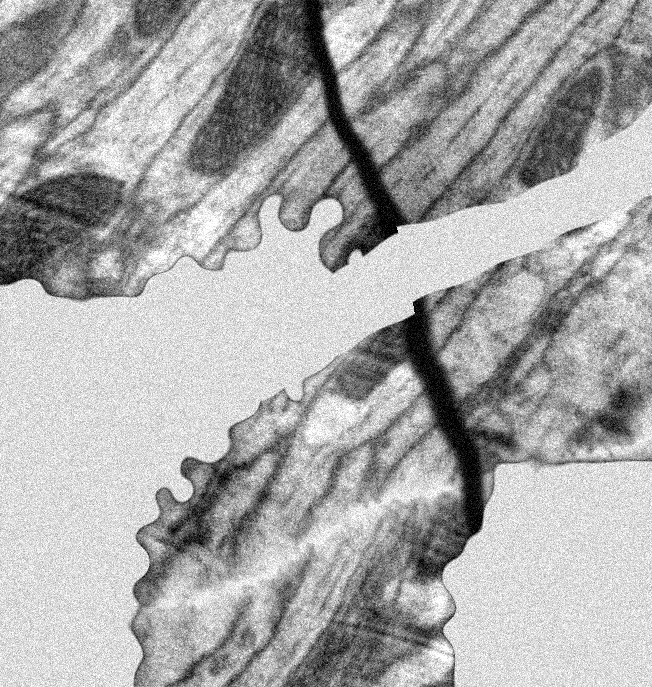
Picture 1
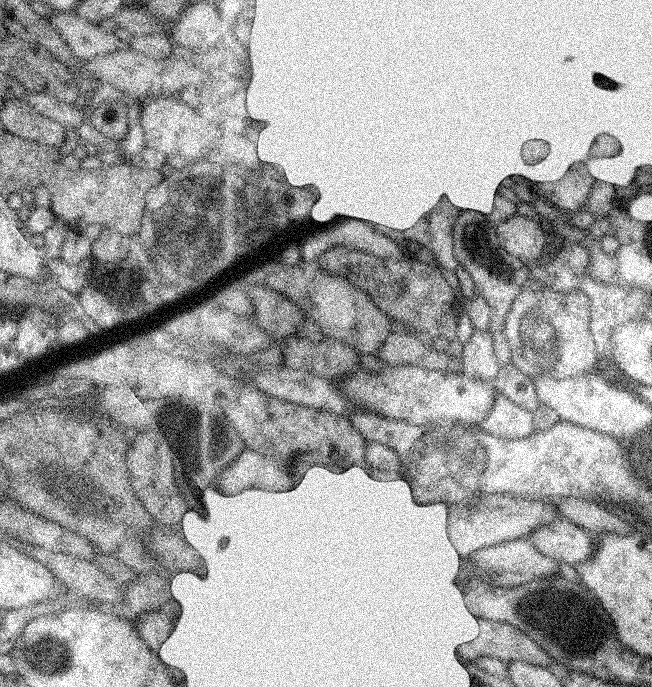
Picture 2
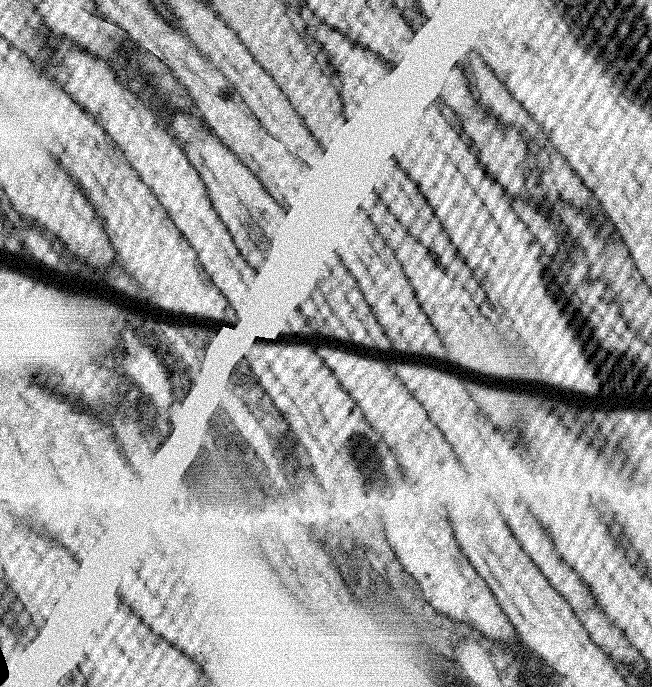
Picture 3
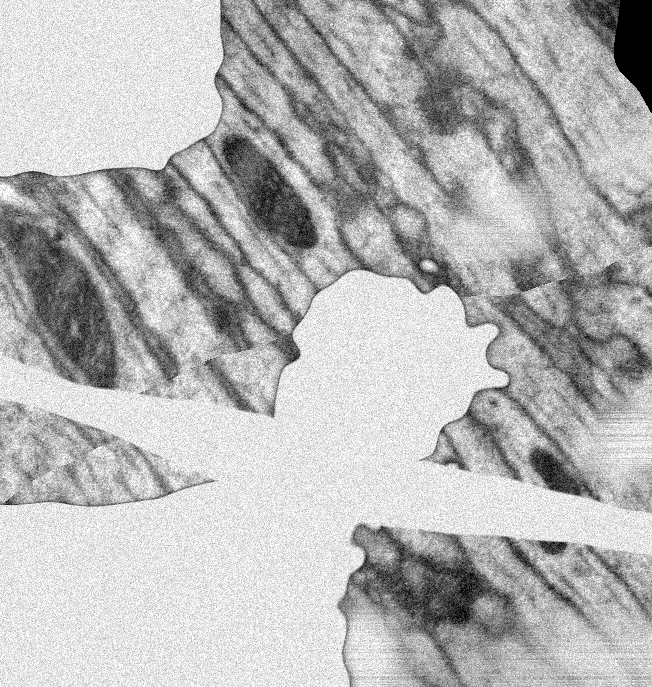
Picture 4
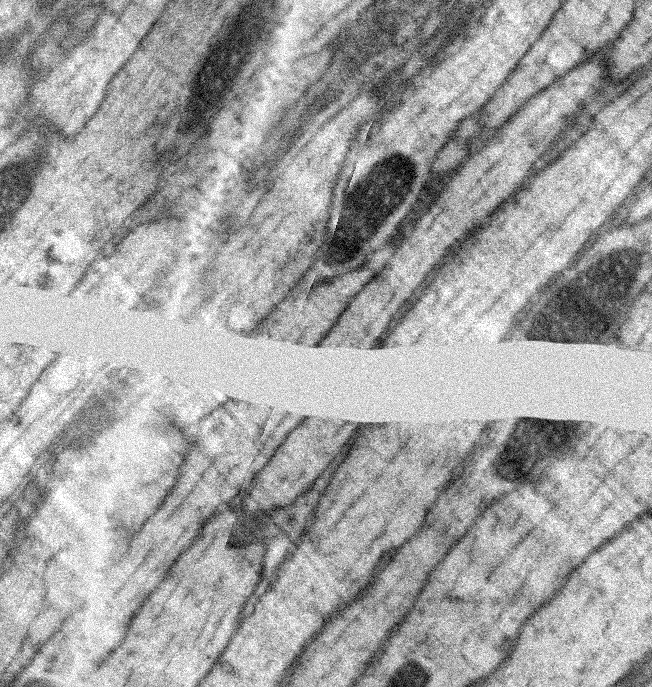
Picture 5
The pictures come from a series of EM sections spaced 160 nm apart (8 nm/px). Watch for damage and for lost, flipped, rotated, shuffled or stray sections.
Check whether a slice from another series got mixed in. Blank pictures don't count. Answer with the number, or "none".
2

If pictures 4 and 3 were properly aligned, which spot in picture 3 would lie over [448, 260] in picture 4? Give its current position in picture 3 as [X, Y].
[485, 326]

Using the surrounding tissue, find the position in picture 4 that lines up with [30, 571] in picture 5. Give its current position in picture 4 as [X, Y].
[646, 584]

